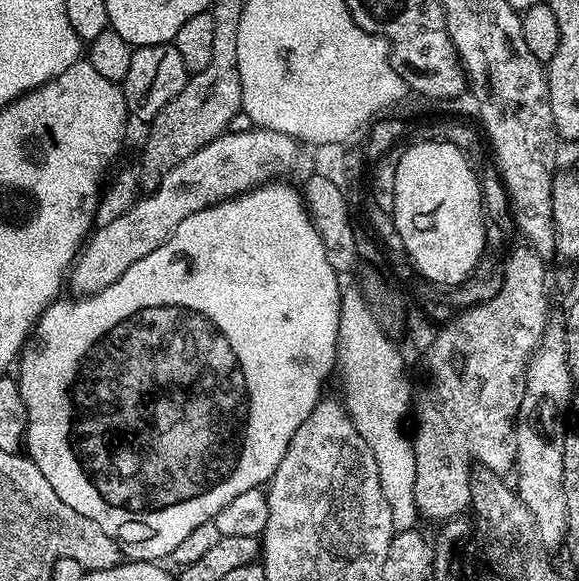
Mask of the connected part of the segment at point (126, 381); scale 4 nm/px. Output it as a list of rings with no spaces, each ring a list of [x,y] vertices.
[[[264,182],[185,217],[163,244],[141,257],[141,261],[129,265],[109,289],[80,298],[72,307],[64,301],[52,303],[39,318],[33,342],[22,352],[17,382],[27,410],[26,454],[41,469],[45,481],[53,485],[57,497],[69,509],[96,523],[128,560],[166,560],[197,525],[212,522],[215,514],[225,509],[233,497],[270,481],[277,465],[281,465],[281,457],[285,457],[285,449],[289,449],[289,441],[293,441],[293,433],[301,429],[309,413],[319,404],[324,394],[323,382],[330,375],[332,378],[336,370],[339,275],[329,265],[327,251],[315,232],[300,192],[275,182]]]

